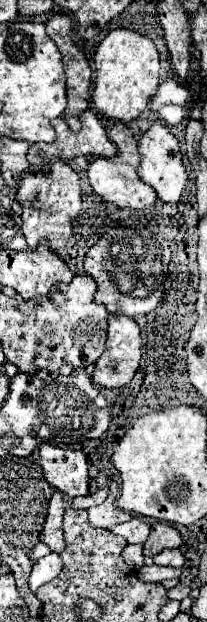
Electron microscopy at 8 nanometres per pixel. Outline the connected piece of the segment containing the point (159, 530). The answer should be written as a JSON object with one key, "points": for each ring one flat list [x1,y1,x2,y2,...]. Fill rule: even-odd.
{"points":[[156,523,156,525,152,525,150,537,144,543,144,555,154,557,162,549,178,549,180,545,182,545,182,537,180,537,180,533,176,531,174,525]]}

